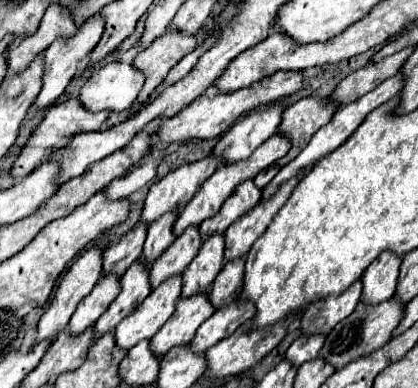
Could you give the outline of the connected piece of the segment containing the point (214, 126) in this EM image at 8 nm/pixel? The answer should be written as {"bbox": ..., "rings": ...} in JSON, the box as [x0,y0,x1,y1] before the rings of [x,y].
{"bbox":[151,73,303,145],"rings":[[[273,73],[273,77],[265,77],[245,89],[237,89],[231,93],[221,93],[215,95],[213,99],[209,99],[207,95],[201,95],[199,99],[195,99],[187,109],[179,111],[175,117],[171,119],[163,119],[159,129],[155,131],[155,135],[151,135],[151,145],[159,145],[159,143],[183,143],[187,139],[213,139],[223,135],[239,115],[247,113],[249,109],[255,109],[259,105],[269,105],[277,99],[283,99],[287,95],[293,95],[295,91],[299,91],[303,85],[303,73]]]}

